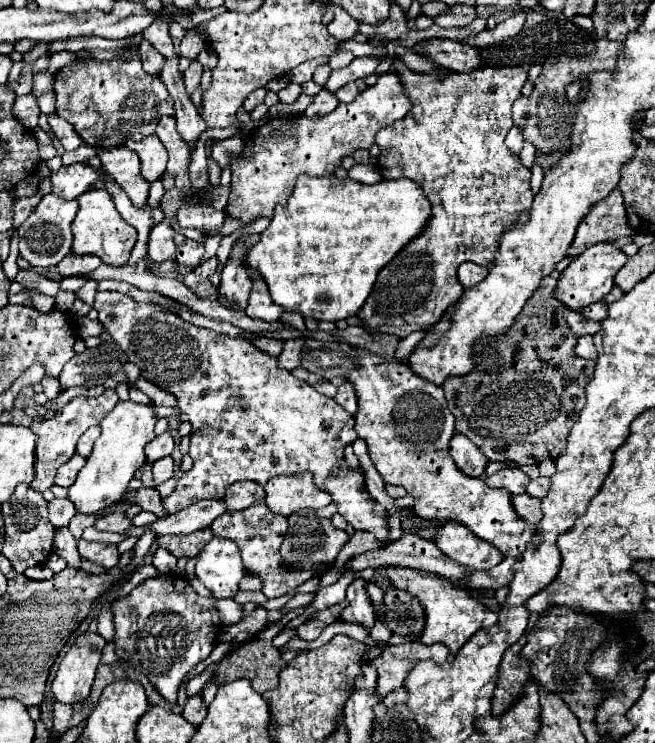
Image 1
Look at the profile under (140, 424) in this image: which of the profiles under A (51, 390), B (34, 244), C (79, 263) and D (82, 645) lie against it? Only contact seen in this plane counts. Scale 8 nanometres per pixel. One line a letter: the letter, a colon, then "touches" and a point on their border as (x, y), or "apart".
A: apart
B: apart
C: apart
D: apart

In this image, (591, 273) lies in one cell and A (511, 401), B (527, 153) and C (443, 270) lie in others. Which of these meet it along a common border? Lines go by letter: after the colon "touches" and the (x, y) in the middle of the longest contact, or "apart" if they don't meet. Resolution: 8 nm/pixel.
A: touches (554, 296)
B: apart
C: apart

